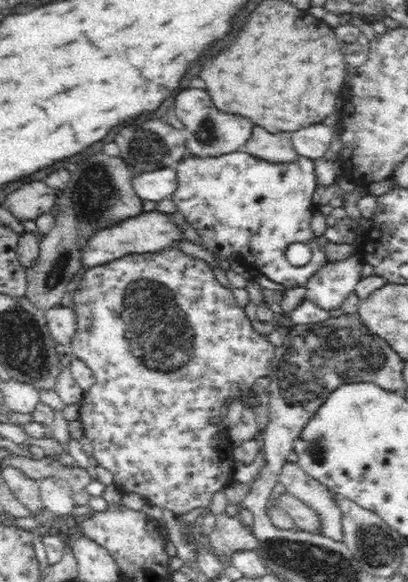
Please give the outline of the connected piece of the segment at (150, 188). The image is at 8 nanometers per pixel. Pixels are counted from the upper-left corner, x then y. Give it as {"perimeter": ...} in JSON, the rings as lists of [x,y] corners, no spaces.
{"perimeter":[[[171,168],[160,169],[150,173],[140,173],[131,177],[131,186],[135,196],[141,201],[160,201],[166,199],[176,187],[175,172]]]}

